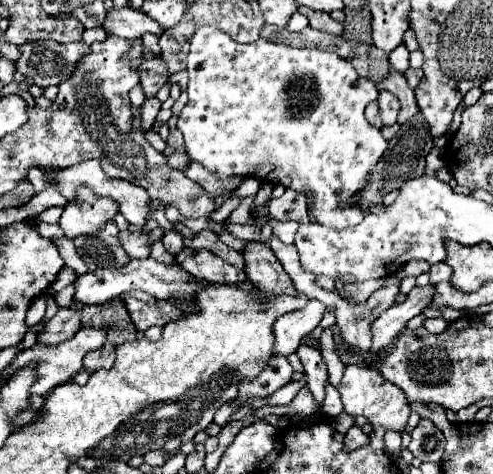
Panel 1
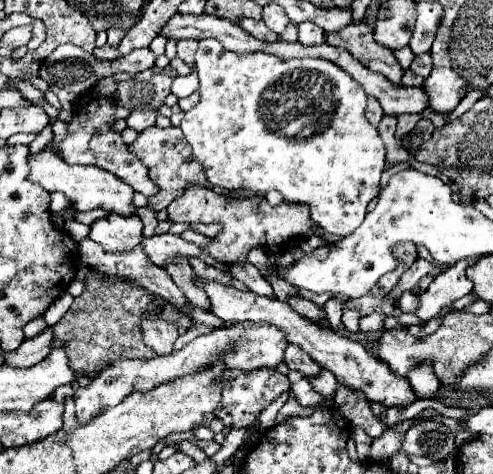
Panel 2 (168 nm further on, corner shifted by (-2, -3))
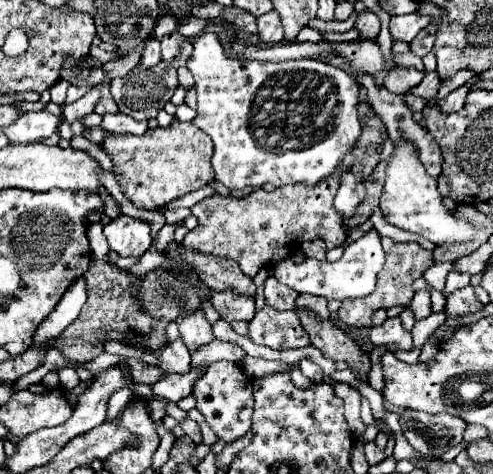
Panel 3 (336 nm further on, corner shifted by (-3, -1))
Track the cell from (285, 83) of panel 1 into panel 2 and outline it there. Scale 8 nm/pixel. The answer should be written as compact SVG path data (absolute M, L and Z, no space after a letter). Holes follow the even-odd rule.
M211 37L209 39L199 39L195 65L197 65L197 75L199 75L199 81L201 81L201 87L199 87L201 101L191 111L185 113L185 117L183 117L179 127L183 129L183 135L185 135L187 143L193 147L195 157L203 163L209 183L213 187L223 187L227 191L251 189L255 193L267 193L269 189L277 189L285 197L285 201L307 203L311 207L311 219L323 231L333 233L333 235L351 235L363 223L369 201L379 195L379 181L381 181L381 173L383 173L383 167L385 167L383 141L381 141L381 137L377 133L377 127L367 123L367 119L363 115L365 107L367 107L367 95L365 95L363 87L331 61L323 61L323 59L289 59L289 61L281 61L279 57L269 55L269 53L237 55L237 53L231 53L231 51L223 49L223 45L217 39L211 39Z

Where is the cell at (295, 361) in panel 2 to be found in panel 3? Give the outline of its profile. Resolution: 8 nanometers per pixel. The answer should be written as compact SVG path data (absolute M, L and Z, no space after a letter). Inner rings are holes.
M262 307L250 321L250 339L272 349L300 349L310 347L308 333L304 333L294 311L276 311Z

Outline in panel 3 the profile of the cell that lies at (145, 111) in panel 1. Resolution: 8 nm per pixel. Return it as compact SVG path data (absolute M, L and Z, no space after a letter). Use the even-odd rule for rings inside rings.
M124 113L104 115L102 129L112 133L132 133L132 135L144 135L148 131L148 121L136 121Z

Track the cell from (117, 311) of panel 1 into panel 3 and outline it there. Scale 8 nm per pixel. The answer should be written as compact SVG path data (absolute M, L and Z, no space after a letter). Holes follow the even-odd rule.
M92 257L88 271L84 273L86 279L86 293L88 299L78 315L76 321L72 321L62 335L56 341L48 341L48 349L58 349L66 359L72 361L92 361L104 351L106 335L112 331L124 333L124 343L130 343L132 347L140 347L146 351L156 353L160 347L168 343L166 339L166 319L156 319L144 309L142 301L138 299L140 289L140 277L134 277L132 273L126 273L122 269L116 269L108 265L108 261Z

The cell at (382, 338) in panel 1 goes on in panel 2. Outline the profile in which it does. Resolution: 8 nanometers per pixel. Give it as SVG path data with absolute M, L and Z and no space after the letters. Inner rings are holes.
M461 259L459 263L451 265L447 271L437 275L429 285L429 289L419 295L419 309L415 315L421 321L429 321L445 305L451 305L455 299L467 295L473 289L473 283L467 279L465 269L475 261L477 259Z

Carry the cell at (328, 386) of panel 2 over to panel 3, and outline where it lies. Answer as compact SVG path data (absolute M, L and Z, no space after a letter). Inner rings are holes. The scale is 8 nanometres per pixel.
M302 359L302 361L298 363L298 369L302 371L302 375L306 375L306 377L308 377L310 381L314 381L314 383L322 383L322 381L324 381L324 373L322 373L320 365L312 363L310 359Z

